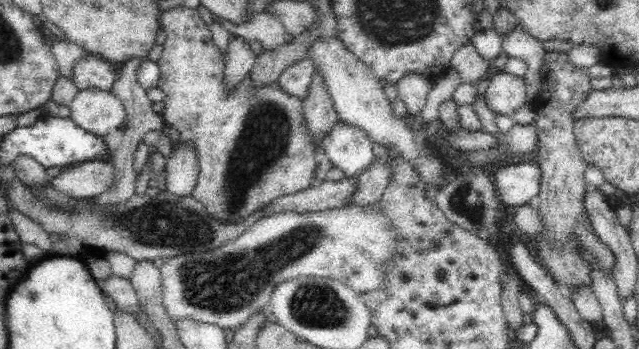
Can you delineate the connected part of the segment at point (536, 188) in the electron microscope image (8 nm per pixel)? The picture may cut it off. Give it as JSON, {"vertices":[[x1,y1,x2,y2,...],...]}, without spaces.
{"vertices":[[505,163,497,168,493,176,495,190,502,206,513,206,515,208,528,204,534,196,539,195,541,181,541,169,538,165,529,163]]}

